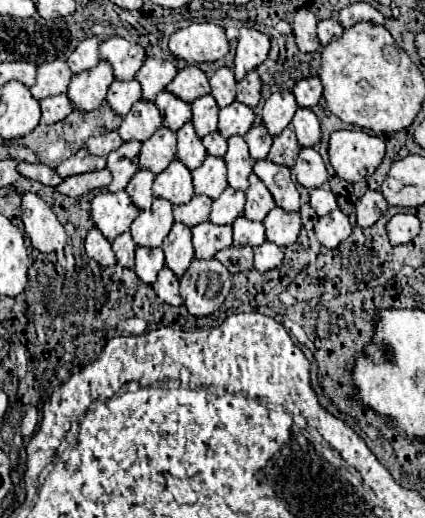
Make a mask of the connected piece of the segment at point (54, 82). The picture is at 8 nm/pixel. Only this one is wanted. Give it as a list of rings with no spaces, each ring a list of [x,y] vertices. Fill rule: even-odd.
[[[54,60],[54,62],[44,62],[38,66],[38,76],[36,84],[30,88],[32,96],[36,100],[56,96],[66,92],[68,84],[72,78],[72,70],[66,60]]]

